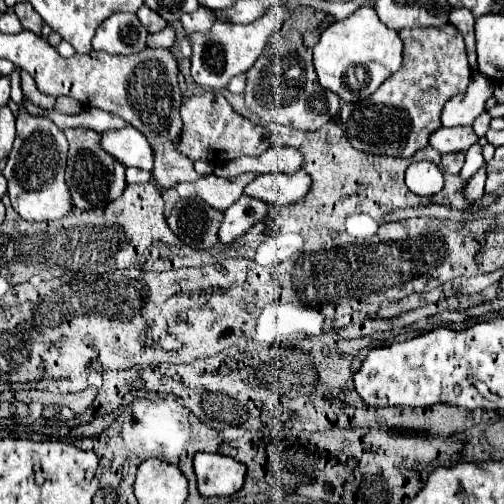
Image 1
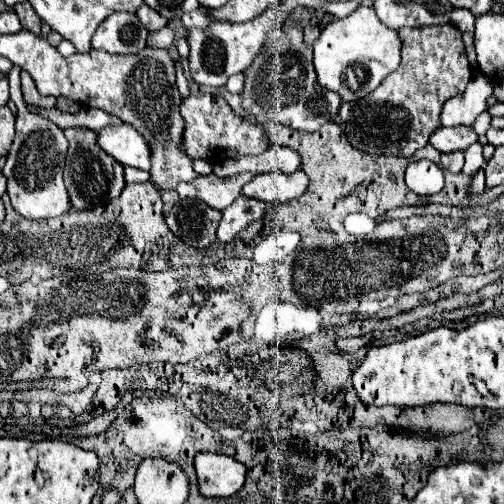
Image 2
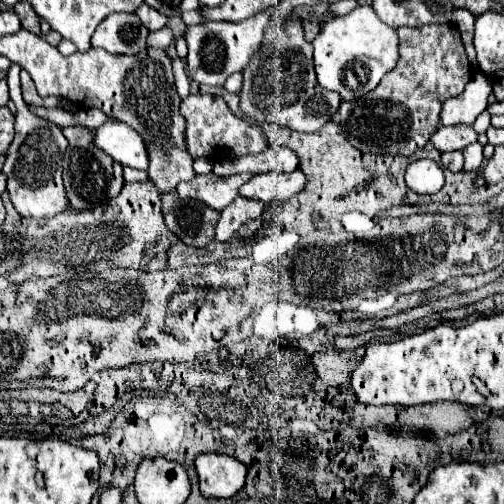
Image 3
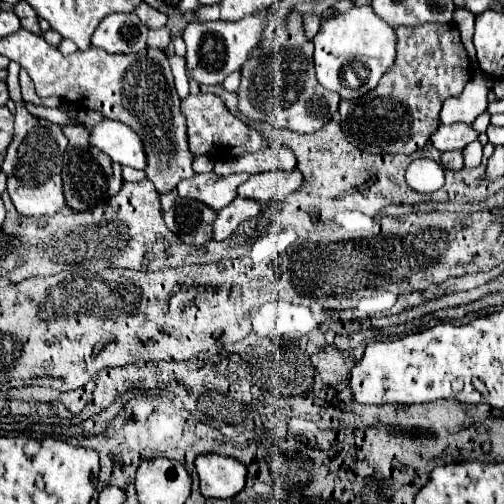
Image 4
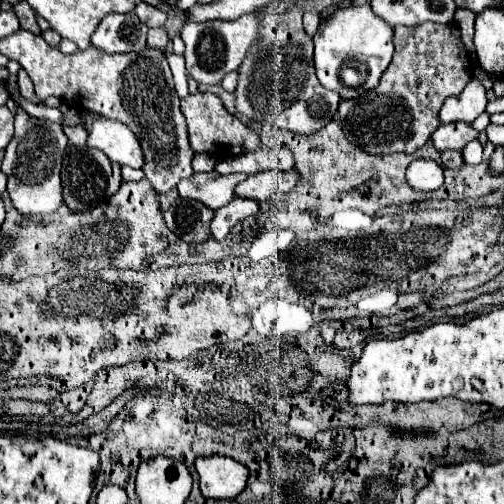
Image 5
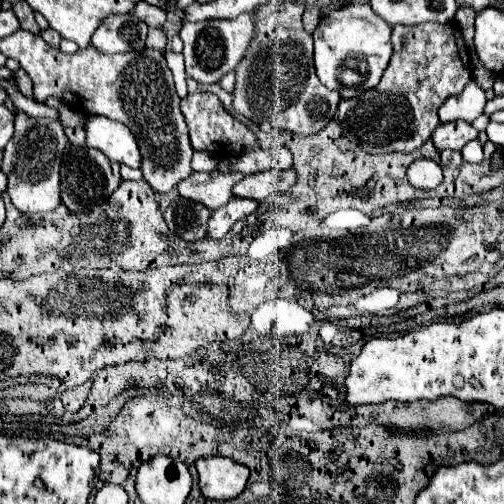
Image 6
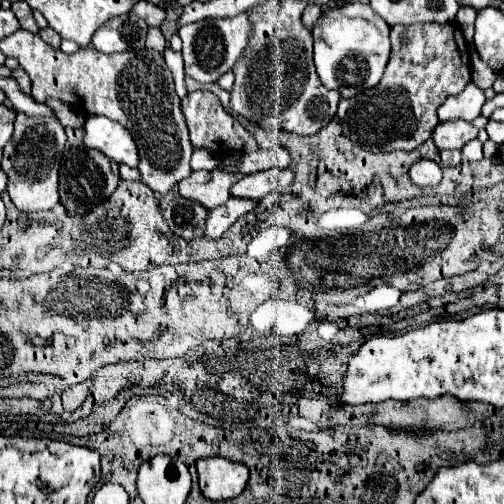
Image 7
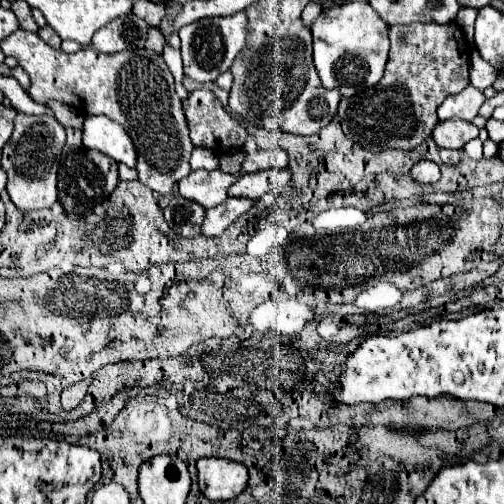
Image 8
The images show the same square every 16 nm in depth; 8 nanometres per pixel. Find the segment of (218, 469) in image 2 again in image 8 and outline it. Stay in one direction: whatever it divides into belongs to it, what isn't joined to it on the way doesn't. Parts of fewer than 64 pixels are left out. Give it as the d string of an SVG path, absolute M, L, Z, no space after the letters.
M200 458L196 466L200 492L208 500L232 500L246 488L248 468L240 462L226 458Z

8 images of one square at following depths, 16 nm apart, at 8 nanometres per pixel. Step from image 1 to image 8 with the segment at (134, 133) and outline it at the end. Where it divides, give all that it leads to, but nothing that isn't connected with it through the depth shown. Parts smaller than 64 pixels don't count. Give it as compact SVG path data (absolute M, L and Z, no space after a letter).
M86 116L82 132L84 132L82 142L86 148L100 150L114 162L122 162L130 168L136 168L138 162L136 146L130 134L124 128L120 128L120 124L116 124L106 116Z

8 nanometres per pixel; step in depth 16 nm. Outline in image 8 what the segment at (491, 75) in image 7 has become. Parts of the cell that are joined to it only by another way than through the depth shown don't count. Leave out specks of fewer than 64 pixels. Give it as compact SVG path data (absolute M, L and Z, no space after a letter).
M472 50L472 56L470 56L470 84L476 84L476 88L486 90L494 84L496 76L498 76L498 72L490 64L484 64L484 60L480 60L480 54L476 50Z

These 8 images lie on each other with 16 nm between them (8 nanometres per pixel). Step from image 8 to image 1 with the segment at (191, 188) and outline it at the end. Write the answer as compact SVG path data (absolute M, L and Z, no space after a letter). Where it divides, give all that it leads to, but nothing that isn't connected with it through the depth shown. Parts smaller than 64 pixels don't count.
M214 174L200 178L196 184L178 184L176 190L180 194L180 198L188 198L188 196L198 196L202 200L206 200L212 208L224 212L228 210L242 194L246 184L250 184L256 176L254 174L240 174L234 178L218 178Z

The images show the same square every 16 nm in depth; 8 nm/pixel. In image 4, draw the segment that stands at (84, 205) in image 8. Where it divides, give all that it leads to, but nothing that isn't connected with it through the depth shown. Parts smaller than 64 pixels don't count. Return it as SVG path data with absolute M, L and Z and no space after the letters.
M66 126L64 136L68 138L68 148L64 154L64 168L62 168L62 182L68 206L72 210L92 210L100 204L106 204L112 196L116 196L124 184L122 180L122 166L108 160L104 152L90 144L90 132L84 126Z

